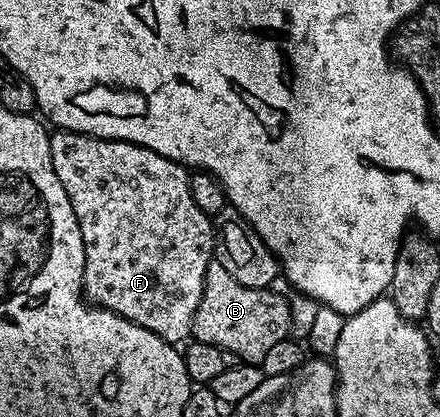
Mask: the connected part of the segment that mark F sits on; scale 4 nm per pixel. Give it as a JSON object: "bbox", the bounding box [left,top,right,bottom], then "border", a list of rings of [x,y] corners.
{"bbox":[49,129,215,346],"border":[[[59,129],[51,133],[51,142],[49,143],[49,151],[51,152],[51,162],[53,163],[53,171],[57,175],[57,179],[61,179],[61,187],[65,187],[65,195],[69,195],[69,203],[73,207],[73,211],[77,215],[77,223],[81,227],[81,239],[85,247],[85,275],[83,276],[83,296],[90,304],[100,308],[113,311],[118,317],[129,319],[133,323],[137,323],[141,327],[145,327],[149,331],[153,331],[161,339],[165,339],[170,345],[178,346],[179,341],[186,342],[192,336],[191,328],[193,327],[193,315],[197,311],[197,303],[201,303],[201,291],[205,283],[205,271],[209,267],[209,263],[215,256],[215,227],[212,218],[205,215],[205,211],[201,211],[201,207],[197,207],[197,203],[193,203],[193,195],[189,192],[189,170],[185,165],[179,165],[173,159],[165,159],[165,155],[157,155],[157,151],[149,151],[140,145],[134,145],[128,141],[106,141],[103,137],[91,137],[87,133],[71,133],[67,129]]]}

